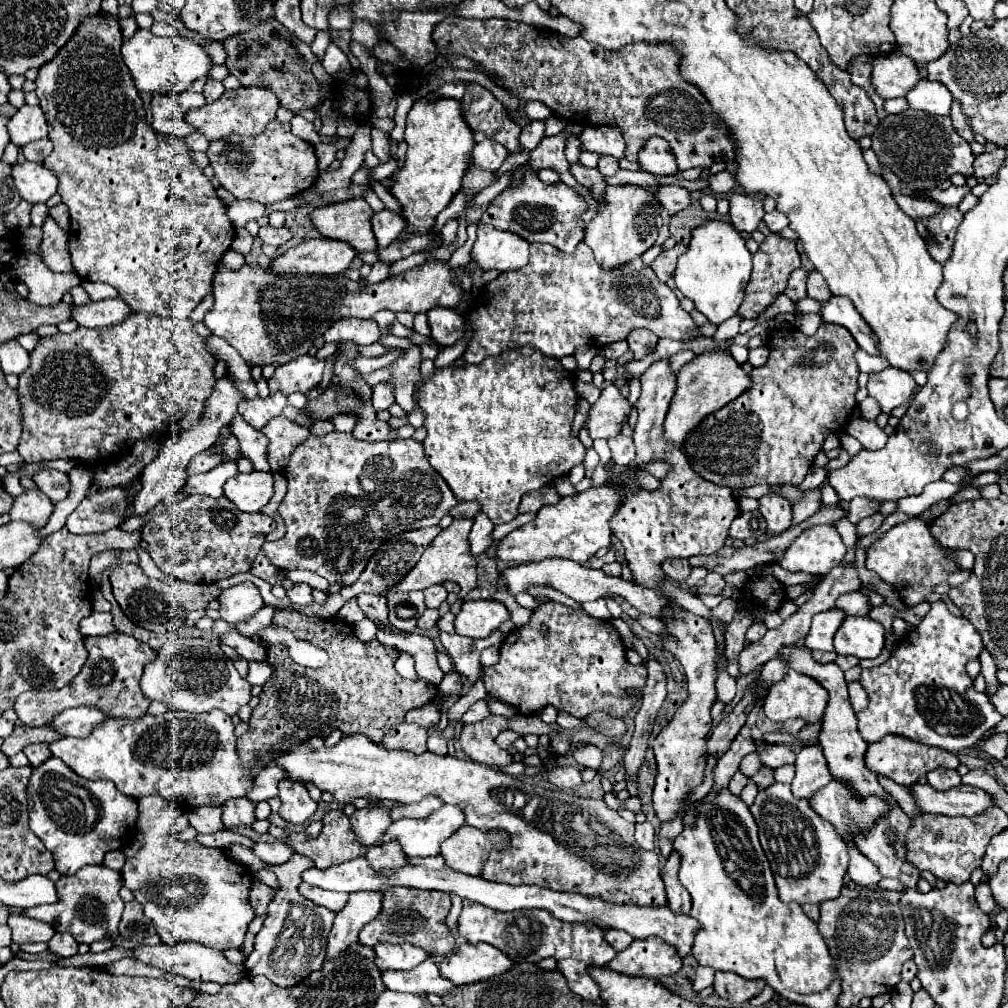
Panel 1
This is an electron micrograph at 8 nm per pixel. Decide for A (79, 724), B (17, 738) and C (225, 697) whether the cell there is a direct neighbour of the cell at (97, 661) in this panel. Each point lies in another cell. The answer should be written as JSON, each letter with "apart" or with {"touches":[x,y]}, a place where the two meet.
{"A":{"touches":[81,706]},"B":{"touches":[37,726]},"C":{"touches":[142,675]}}

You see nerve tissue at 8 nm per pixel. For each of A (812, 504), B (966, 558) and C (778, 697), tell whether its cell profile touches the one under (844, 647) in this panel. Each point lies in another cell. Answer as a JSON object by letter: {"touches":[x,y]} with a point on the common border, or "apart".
{"A":"apart","B":"apart","C":"apart"}

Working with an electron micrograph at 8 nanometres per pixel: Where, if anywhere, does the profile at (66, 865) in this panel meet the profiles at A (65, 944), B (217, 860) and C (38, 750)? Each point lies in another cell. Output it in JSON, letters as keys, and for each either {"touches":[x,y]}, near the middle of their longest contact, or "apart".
{"A":"apart","B":{"touches":[136,819]},"C":{"touches":[42,762]}}

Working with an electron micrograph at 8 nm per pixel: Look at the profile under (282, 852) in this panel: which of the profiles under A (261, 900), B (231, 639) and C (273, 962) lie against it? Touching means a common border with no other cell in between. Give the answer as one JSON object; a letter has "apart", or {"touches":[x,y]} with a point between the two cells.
{"A":"apart","B":"apart","C":{"touches":[279,864]}}

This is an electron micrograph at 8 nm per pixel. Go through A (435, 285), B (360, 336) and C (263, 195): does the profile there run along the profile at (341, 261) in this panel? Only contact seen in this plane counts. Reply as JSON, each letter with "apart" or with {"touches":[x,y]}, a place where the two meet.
{"A":{"touches":[303,274]},"B":"apart","C":"apart"}

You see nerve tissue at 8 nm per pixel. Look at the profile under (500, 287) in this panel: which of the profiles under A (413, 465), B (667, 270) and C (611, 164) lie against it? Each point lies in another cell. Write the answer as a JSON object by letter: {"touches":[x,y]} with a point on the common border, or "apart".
{"A":"apart","B":{"touches":[656,275]},"C":"apart"}

